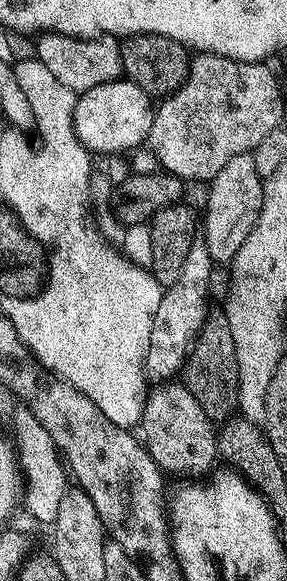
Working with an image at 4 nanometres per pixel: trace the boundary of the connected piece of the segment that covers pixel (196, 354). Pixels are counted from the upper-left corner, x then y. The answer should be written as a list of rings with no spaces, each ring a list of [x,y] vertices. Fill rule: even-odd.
[[[221,318],[213,319],[206,319],[193,344],[193,351],[183,369],[183,383],[210,421],[225,422],[238,411],[239,362],[235,358],[235,338],[231,338],[228,323]]]

